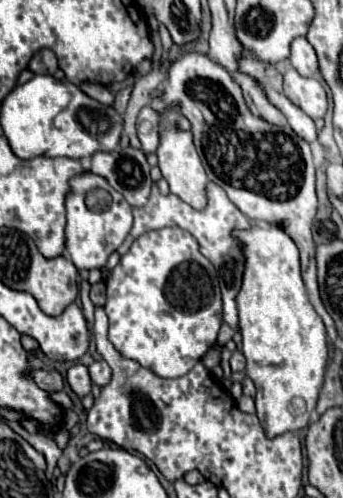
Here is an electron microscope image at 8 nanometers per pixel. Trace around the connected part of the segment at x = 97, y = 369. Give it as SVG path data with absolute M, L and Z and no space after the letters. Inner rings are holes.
M103 359L89 365L89 373L91 373L91 381L95 385L99 385L99 387L103 387L103 385L107 385L111 381L111 369Z

